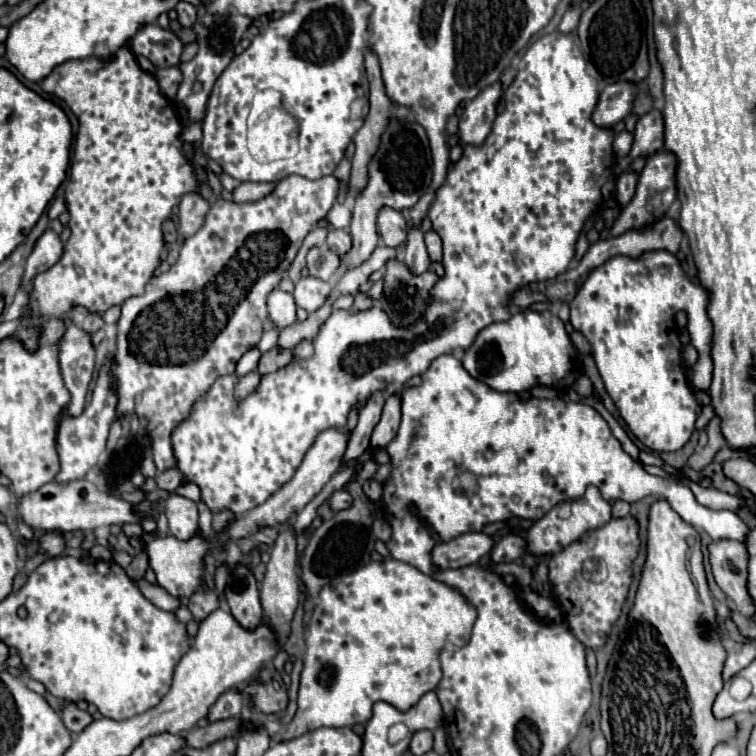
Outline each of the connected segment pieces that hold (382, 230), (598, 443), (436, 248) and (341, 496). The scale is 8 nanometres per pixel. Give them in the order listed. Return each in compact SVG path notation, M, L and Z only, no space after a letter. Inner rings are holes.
M383 207L379 211L379 235L387 247L401 247L407 239L407 221L399 211Z
M439 355L433 359L429 369L423 373L421 385L409 387L401 401L401 427L397 437L387 445L387 453L393 461L393 475L383 483L383 517L393 529L393 537L389 541L391 557L417 567L425 575L435 571L429 559L435 545L431 533L449 541L457 535L481 531L487 523L505 521L509 517L537 521L557 503L581 497L589 485L595 485L605 501L623 499L627 503L635 503L647 495L665 499L685 523L705 529L711 539L745 541L749 531L737 513L701 507L687 485L645 473L643 467L621 449L621 443L613 437L607 421L587 403L535 397L521 401L515 393L497 393L473 379L461 367L459 357L455 359L453 355ZM467 473L475 477L477 487L463 489L459 485L461 475ZM411 505L417 507L417 515L411 513Z
M435 231L425 233L425 245L427 245L429 259L433 263L441 263L441 259L443 259L443 247L441 247L441 239L439 239L439 235Z
M341 489L341 491L335 491L331 495L331 509L333 511L341 511L341 509L349 509L353 503L353 497L349 495L349 491Z

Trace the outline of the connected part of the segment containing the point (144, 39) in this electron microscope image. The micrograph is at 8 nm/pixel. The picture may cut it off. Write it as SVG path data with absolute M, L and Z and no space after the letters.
M155 23L141 25L141 31L133 37L137 55L147 57L155 67L175 67L183 51L183 41L171 31Z

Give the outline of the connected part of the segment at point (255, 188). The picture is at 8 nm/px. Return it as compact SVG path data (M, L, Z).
M241 183L233 191L235 203L247 203L247 201L259 201L265 195L269 195L275 189L275 183Z

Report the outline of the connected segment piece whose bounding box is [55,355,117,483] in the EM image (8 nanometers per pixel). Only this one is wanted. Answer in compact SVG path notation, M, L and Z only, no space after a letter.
M111 355L107 357L107 363L103 365L103 369L99 373L99 381L97 381L97 387L93 389L91 403L83 409L83 413L79 417L67 417L59 425L57 453L61 459L61 471L55 477L55 481L59 481L59 483L67 483L67 481L85 477L85 473L99 463L99 457L105 451L105 441L109 435L109 427L115 419L115 405L117 405L117 397L111 393L109 363L111 363Z

